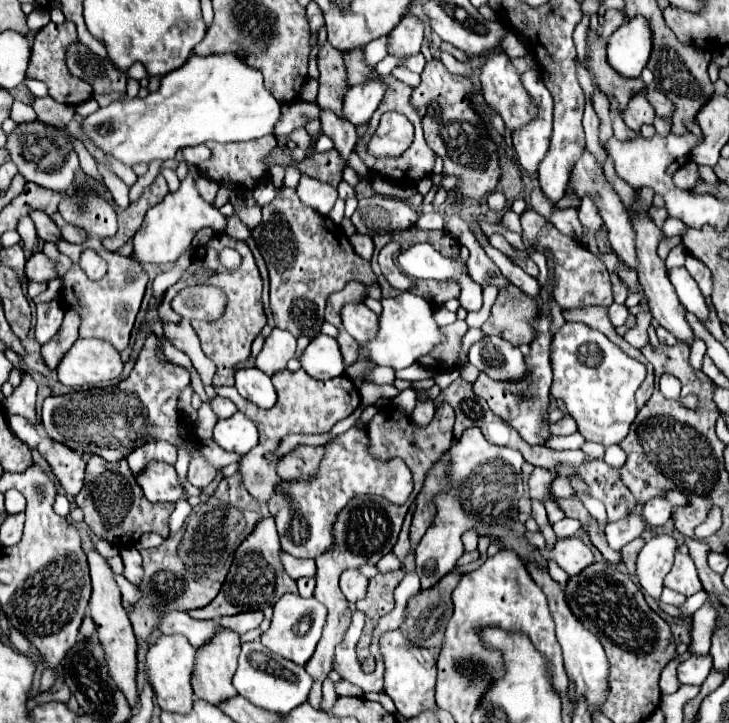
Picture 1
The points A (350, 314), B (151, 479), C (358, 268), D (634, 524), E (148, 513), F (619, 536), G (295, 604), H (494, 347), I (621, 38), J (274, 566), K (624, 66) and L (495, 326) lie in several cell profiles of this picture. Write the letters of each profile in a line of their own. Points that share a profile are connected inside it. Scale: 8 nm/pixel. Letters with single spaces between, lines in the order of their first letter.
A
B
C
D F
E
G
H
I K
J
L

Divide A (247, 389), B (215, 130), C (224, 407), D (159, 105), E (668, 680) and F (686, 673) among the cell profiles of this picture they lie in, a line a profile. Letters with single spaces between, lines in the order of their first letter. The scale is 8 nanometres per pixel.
A
B D
C
E
F

